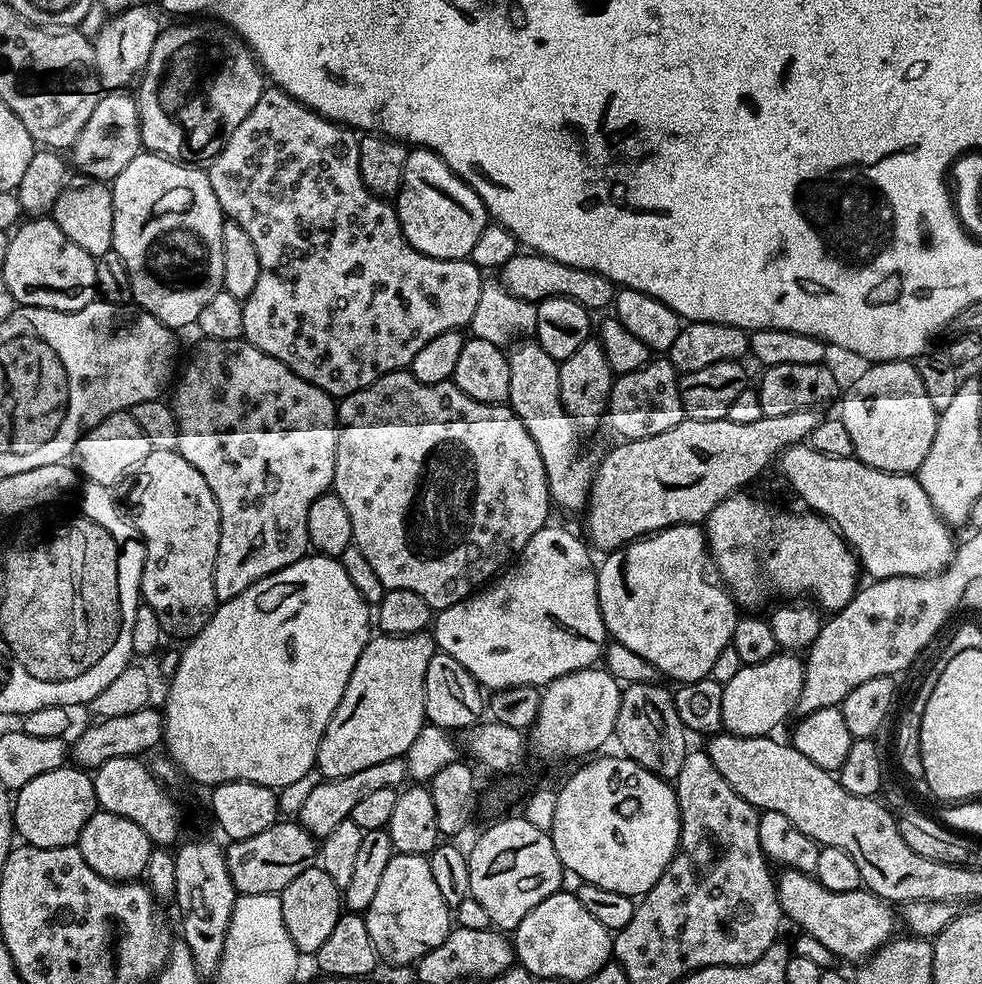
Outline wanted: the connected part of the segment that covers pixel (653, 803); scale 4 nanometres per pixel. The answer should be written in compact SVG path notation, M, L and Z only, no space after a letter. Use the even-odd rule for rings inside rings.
M623 754L604 755L581 763L584 765L558 788L550 835L561 864L571 875L573 872L577 876L577 881L639 898L656 885L669 862L677 855L682 821L676 790L669 781L638 766L638 762Z

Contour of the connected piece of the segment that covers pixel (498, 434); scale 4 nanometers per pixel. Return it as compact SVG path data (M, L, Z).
M401 370L380 376L370 386L343 397L336 409L336 418L338 446L334 454L331 491L335 492L338 498L342 498L342 506L346 506L346 514L350 514L354 547L362 550L366 562L370 562L374 574L378 574L378 582L382 582L385 590L414 590L414 594L422 594L422 598L426 598L426 602L434 610L454 606L459 600L468 599L481 586L487 585L509 561L519 557L526 542L530 542L530 538L534 538L534 534L538 534L538 530L542 530L549 523L548 508L550 509L552 504L552 495L548 492L542 454L538 454L538 446L534 446L530 430L526 430L522 418L518 418L518 414L512 411L511 407L504 404L483 404L462 394L456 384L447 380L427 384L418 382L418 378L414 378L411 371Z

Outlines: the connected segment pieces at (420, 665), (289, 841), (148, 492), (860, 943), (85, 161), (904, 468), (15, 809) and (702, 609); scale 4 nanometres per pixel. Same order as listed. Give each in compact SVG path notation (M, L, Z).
M427 631L409 636L376 634L369 639L362 650L362 658L358 658L358 666L354 666L354 674L350 674L350 682L346 682L342 702L338 702L338 710L334 710L318 746L316 768L323 779L346 778L346 774L358 774L358 770L367 770L370 766L378 766L378 762L386 762L407 753L408 747L414 742L414 738L418 738L426 723L426 666L430 666L430 658L434 658L436 651L436 641Z
M280 818L262 830L262 834L254 834L254 838L231 841L224 857L239 895L279 894L286 886L290 886L290 882L294 882L294 878L298 878L298 874L302 874L302 870L317 863L318 840L295 819Z
M152 450L135 473L136 492L128 496L136 504L134 523L144 541L144 569L140 579L143 603L158 614L165 633L191 638L210 622L218 607L214 590L214 566L220 541L220 515L206 486L206 478L182 458L180 451Z
M785 868L775 877L776 893L780 903L780 911L788 916L800 927L799 931L805 936L818 938L826 950L833 952L837 958L843 960L856 960L864 962L875 955L877 951L888 941L893 939L896 924L898 928L898 916L894 913L893 905L883 901L872 892L861 890L858 892L835 892L826 890L807 872L799 872L793 868Z
M108 90L101 95L98 106L94 106L94 114L90 114L72 145L70 164L81 176L111 182L118 174L122 174L122 170L126 170L126 166L130 166L130 162L134 162L141 151L140 115L136 96L124 90Z
M881 360L865 368L849 388L847 385L839 401L838 418L854 442L856 459L883 472L919 473L930 446L934 446L938 419L930 398L926 398L922 374L911 360Z
M65 766L38 774L18 789L12 806L12 823L17 837L34 848L71 848L82 834L82 826L98 810L91 775L79 766Z
M675 524L661 532L653 532L651 536L631 540L622 548L611 549L605 556L608 557L601 564L599 561L596 568L596 589L609 637L626 646L626 650L634 650L634 654L646 658L661 677L669 676L680 684L709 679L718 654L732 643L738 605L732 599L732 593L723 583L717 582L710 571L705 529L699 524Z

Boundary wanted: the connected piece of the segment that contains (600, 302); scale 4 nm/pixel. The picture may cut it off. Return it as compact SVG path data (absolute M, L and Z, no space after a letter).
M518 254L510 258L510 262L506 262L506 266L499 269L498 279L507 292L514 294L514 298L539 302L551 296L561 296L578 302L592 314L597 314L603 308L611 309L618 291L617 285L610 278L594 270L566 266L566 262L558 262L554 258L539 254Z

